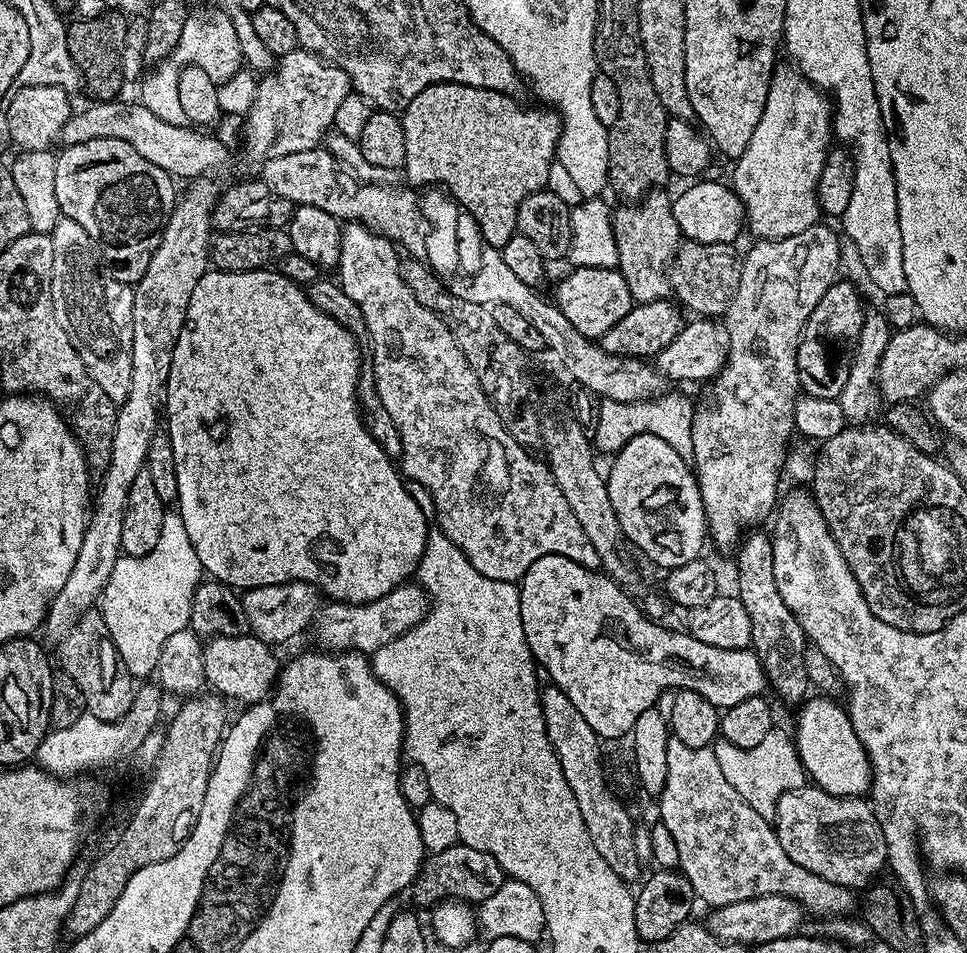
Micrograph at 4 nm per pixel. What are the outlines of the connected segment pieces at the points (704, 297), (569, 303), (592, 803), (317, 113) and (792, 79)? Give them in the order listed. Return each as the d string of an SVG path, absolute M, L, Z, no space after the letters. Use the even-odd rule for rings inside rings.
M681 243L670 269L671 287L674 289L675 299L689 313L692 311L692 314L700 318L720 318L728 311L744 269L741 253L736 253L735 250L731 244Z
M573 267L569 276L560 280L556 288L554 302L566 314L566 319L578 330L578 334L589 338L599 338L615 326L634 306L626 280L616 268L578 268Z
M548 686L540 693L540 705L546 722L546 734L550 738L550 746L562 766L562 774L578 802L578 810L582 810L582 822L586 822L586 834L590 834L590 842L594 842L594 850L606 858L606 866L614 870L626 882L639 881L642 863L635 853L634 838L638 828L632 825L632 816L628 808L612 793L608 780L604 777L604 760L600 757L602 741L594 730L590 730L586 718L578 714L574 702L566 698L562 689Z
M296 47L290 54L279 57L271 74L259 81L252 108L242 120L242 140L248 156L256 162L279 158L286 154L321 147L329 130L335 125L338 106L352 92L352 82L338 66L329 64L320 56Z
M777 66L772 71L766 110L758 118L750 146L731 165L730 187L742 202L746 228L753 232L753 237L790 238L802 234L802 230L810 230L821 219L816 191L822 166L834 144L833 115L829 97L795 67Z

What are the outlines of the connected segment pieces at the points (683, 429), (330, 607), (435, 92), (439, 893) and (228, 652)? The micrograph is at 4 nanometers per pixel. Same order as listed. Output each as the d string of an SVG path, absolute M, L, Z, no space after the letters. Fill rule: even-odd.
M665 391L663 396L654 400L639 400L638 402L614 402L613 400L600 400L598 410L598 426L594 433L594 448L597 453L615 454L638 434L654 434L658 438L666 438L678 454L686 458L691 457L694 450L692 437L692 413L694 404L691 404L680 392Z
M416 582L400 584L390 594L369 604L337 604L328 602L321 607L314 621L314 633L321 649L333 652L371 654L382 650L386 642L406 634L424 620L430 607L428 593Z
M435 84L422 90L414 102L402 109L406 134L403 175L412 180L432 180L428 182L443 185L459 207L467 215L468 212L472 215L473 222L480 227L479 239L498 249L504 248L517 233L518 206L522 206L530 194L545 187L550 166L557 159L556 147L561 129L559 113L540 106L523 108L518 101L516 96L507 96L498 90L461 84Z
M458 843L450 846L450 850L433 852L425 859L416 881L412 883L410 895L427 906L435 906L445 900L463 900L469 906L478 906L490 898L490 894L495 894L505 879L502 866L498 866L498 858L490 858L490 854L474 850L474 846Z
M251 634L211 637L204 644L207 687L229 701L241 700L241 705L244 706L256 704L273 691L280 674L281 661L276 661L276 656L272 652L275 651L269 645L263 644L258 637Z

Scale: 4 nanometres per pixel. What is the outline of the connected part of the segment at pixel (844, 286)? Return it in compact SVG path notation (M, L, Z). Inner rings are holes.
M845 278L822 294L818 306L814 306L814 314L810 314L808 325L800 335L798 346L798 378L805 396L835 400L842 394L842 386L846 386L846 378L850 378L852 355L856 353L858 334L862 330L862 322L866 315L864 300L860 292Z

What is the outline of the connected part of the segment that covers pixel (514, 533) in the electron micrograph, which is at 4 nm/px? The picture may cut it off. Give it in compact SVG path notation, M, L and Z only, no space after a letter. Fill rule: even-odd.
M348 222L343 225L340 234L340 261L336 264L335 271L340 272L338 282L342 286L342 290L346 290L348 297L357 304L358 310L362 310L362 314L366 318L370 359L374 362L374 382L378 390L378 398L382 398L382 406L386 406L390 418L394 418L394 426L398 426L398 438L402 438L402 454L398 457L399 471L408 480L418 482L428 491L432 499L431 511L436 511L436 520L440 523L437 524L439 531L444 532L446 538L450 538L450 542L454 542L454 546L458 546L458 550L462 550L462 554L466 554L470 566L474 566L474 570L478 570L478 574L486 574L486 578L494 578L502 582L518 582L524 577L526 570L530 570L530 566L534 566L534 562L538 562L538 558L546 558L547 556L570 558L587 568L599 569L598 550L594 550L594 546L590 546L590 538L586 538L586 530L582 530L578 518L574 518L574 510L570 510L570 502L566 502L566 498L562 498L562 490L558 490L552 473L548 470L547 463L543 459L535 460L532 457L533 453L529 449L523 448L508 433L506 426L502 426L502 418L498 418L498 414L486 398L478 378L474 378L474 370L470 370L470 362L466 362L466 354L462 354L462 350L458 350L458 342L454 342L454 334L450 334L450 330L442 322L442 318L438 318L430 310L426 310L426 306L422 306L422 302L418 302L418 298L414 298L414 294L410 294L410 286L406 286L406 282L402 282L401 257L396 256L396 253L398 253L398 248L391 240L372 232L364 224Z

